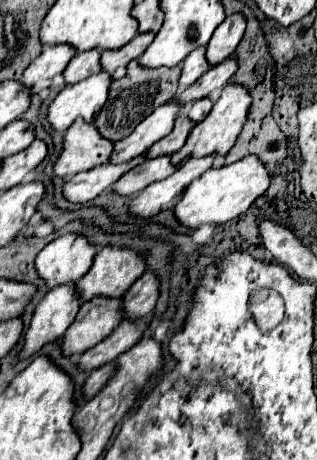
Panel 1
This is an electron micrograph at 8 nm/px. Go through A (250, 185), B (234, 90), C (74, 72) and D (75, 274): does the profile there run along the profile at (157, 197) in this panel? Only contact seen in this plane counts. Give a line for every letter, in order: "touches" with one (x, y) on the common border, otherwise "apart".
A: touches (189, 184)
B: touches (203, 155)
C: apart
D: apart

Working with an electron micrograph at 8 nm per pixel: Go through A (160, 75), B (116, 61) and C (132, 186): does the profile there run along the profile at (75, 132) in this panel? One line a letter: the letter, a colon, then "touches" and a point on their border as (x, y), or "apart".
A: touches (101, 133)
B: apart
C: apart

